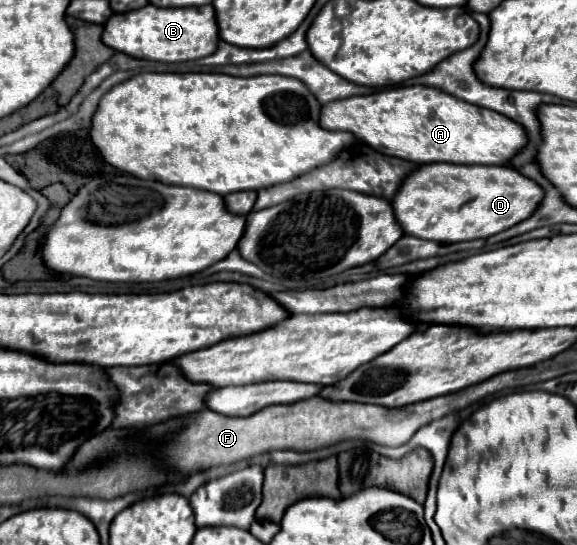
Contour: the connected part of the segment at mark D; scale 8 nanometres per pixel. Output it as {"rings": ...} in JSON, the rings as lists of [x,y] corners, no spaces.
{"rings":[[[427,163],[411,171],[391,205],[405,235],[437,243],[473,241],[497,235],[527,219],[543,197],[543,189],[511,167]]]}

